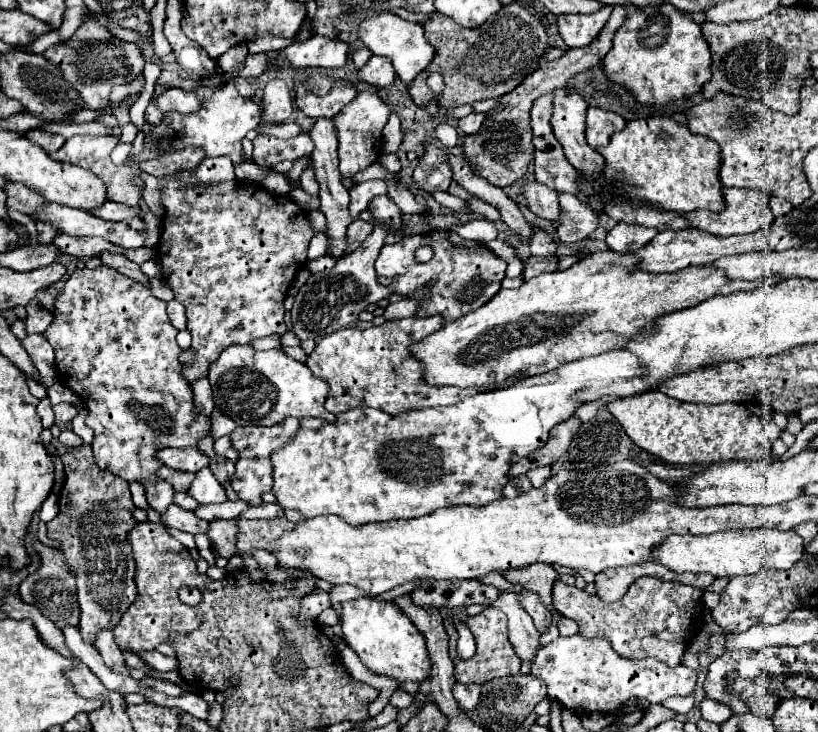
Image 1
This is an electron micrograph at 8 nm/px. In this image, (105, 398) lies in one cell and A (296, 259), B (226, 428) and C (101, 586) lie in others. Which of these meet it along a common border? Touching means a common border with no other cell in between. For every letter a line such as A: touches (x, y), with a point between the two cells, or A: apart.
A: touches (184, 375)
B: touches (210, 425)
C: touches (103, 469)

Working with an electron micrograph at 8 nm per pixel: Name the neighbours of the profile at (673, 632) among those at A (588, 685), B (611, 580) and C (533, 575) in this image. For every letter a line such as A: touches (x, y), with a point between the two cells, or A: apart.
A: touches (625, 656)
B: touches (631, 586)
C: touches (551, 598)

